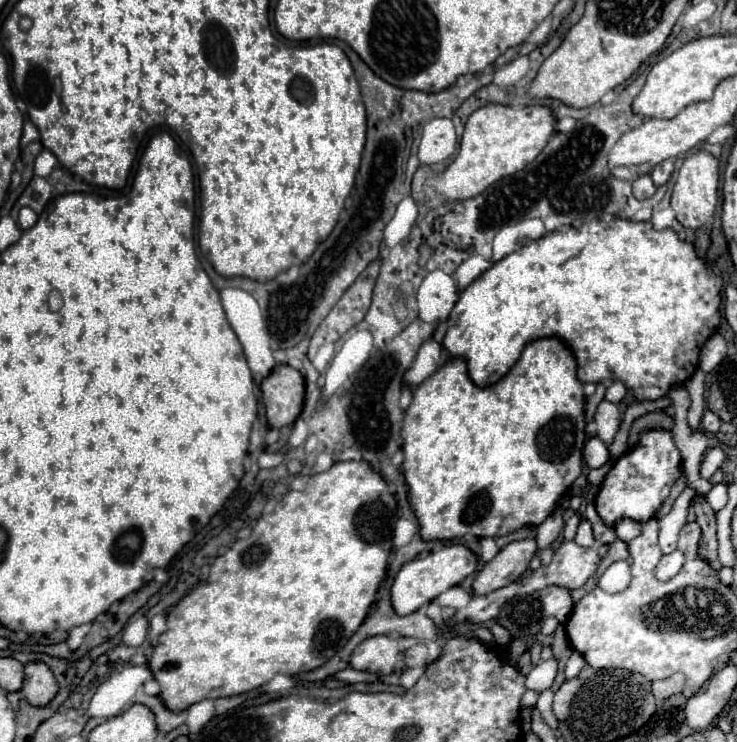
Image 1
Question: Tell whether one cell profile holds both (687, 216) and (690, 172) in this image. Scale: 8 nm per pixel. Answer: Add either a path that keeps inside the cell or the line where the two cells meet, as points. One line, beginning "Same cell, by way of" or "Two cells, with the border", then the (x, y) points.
Same cell, by way of (698, 194)

